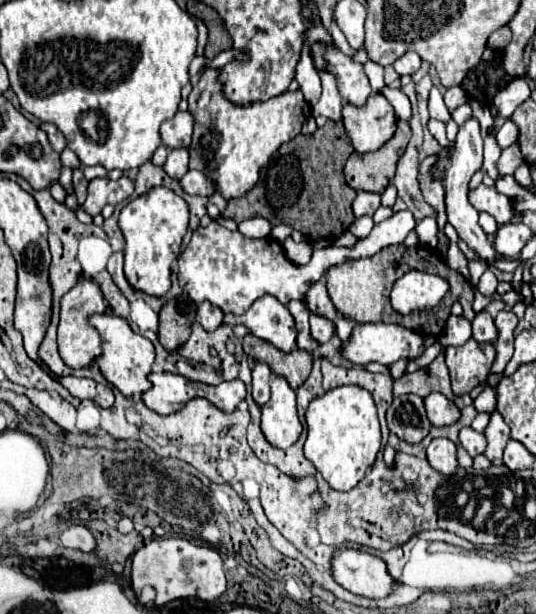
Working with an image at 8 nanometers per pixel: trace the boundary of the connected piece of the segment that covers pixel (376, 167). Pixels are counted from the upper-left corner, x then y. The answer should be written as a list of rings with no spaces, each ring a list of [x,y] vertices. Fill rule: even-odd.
[[[397,121],[397,133],[379,151],[365,155],[353,153],[345,165],[347,185],[353,187],[355,191],[383,193],[395,175],[397,161],[409,143],[409,135],[411,135],[409,123]]]

